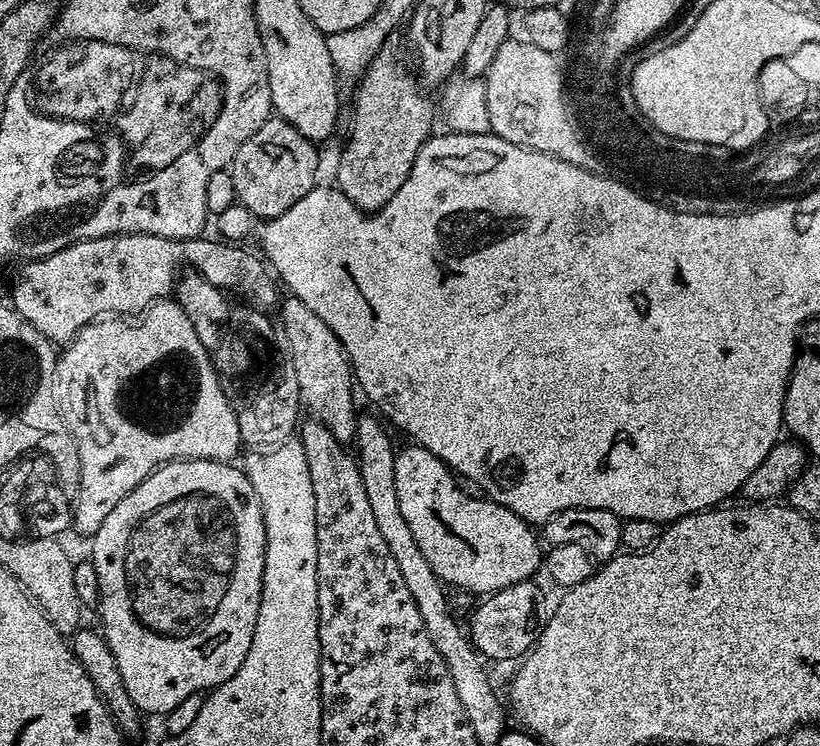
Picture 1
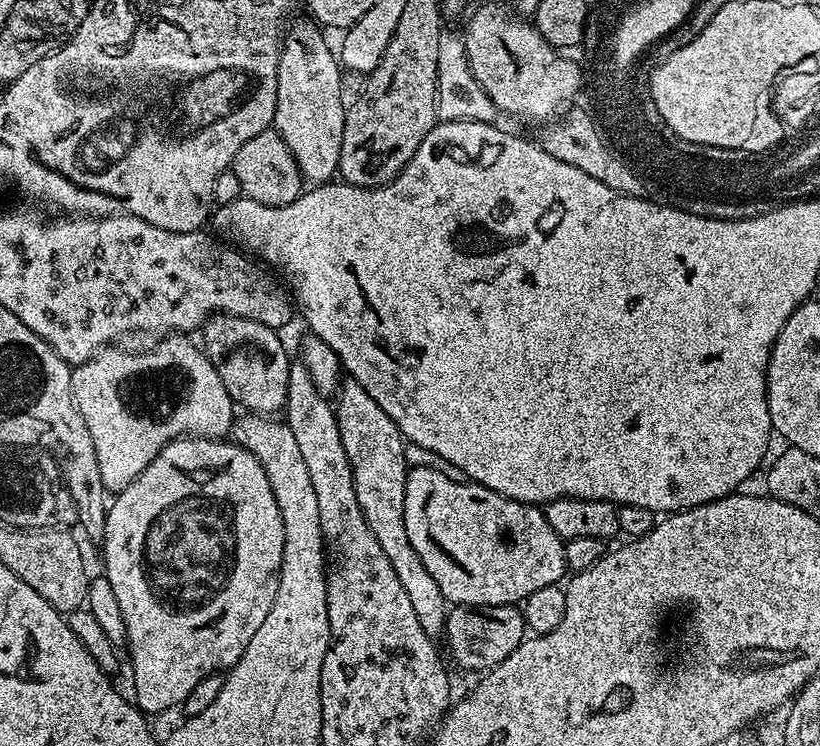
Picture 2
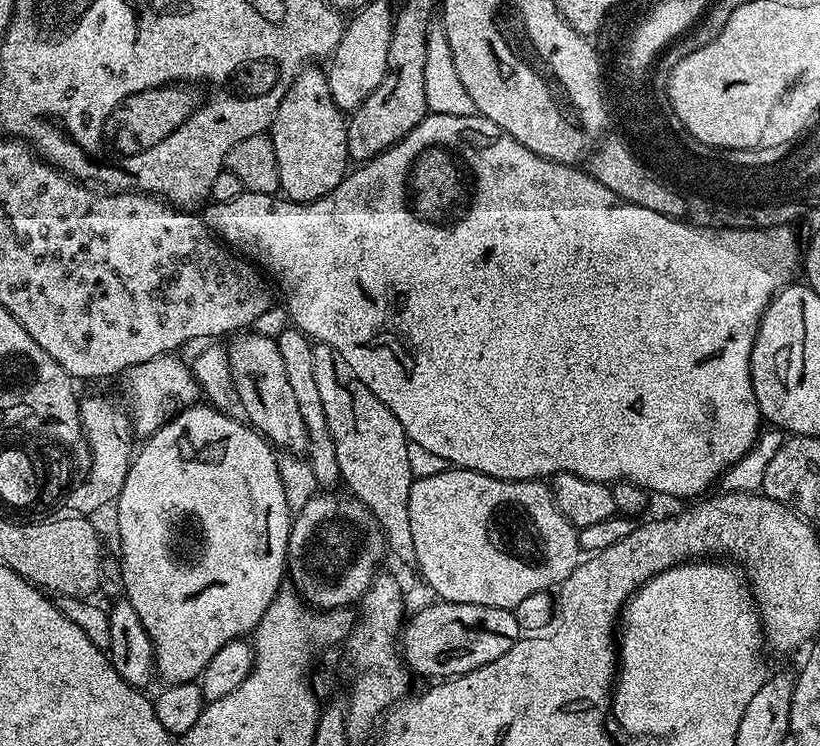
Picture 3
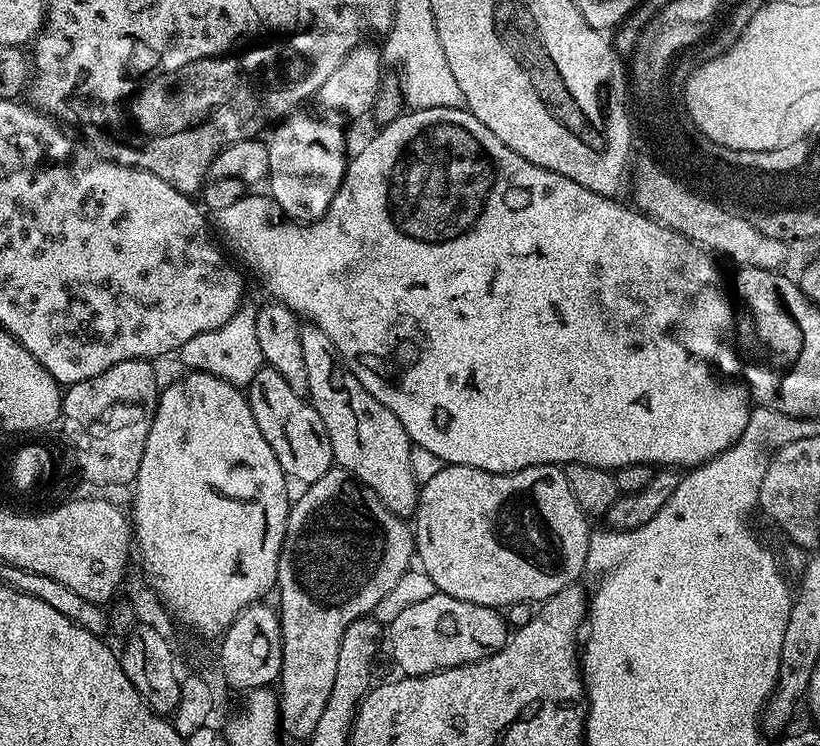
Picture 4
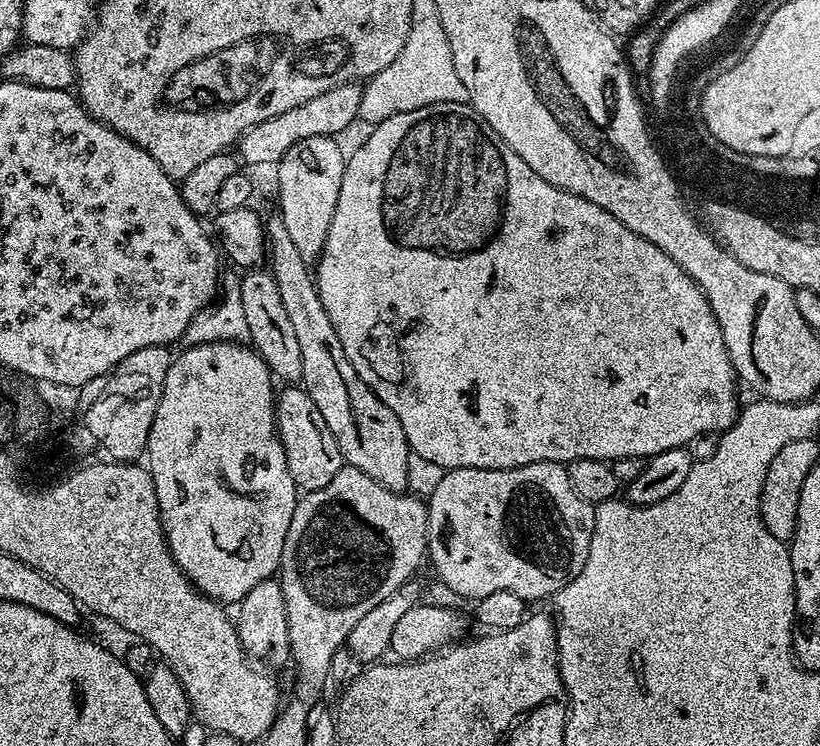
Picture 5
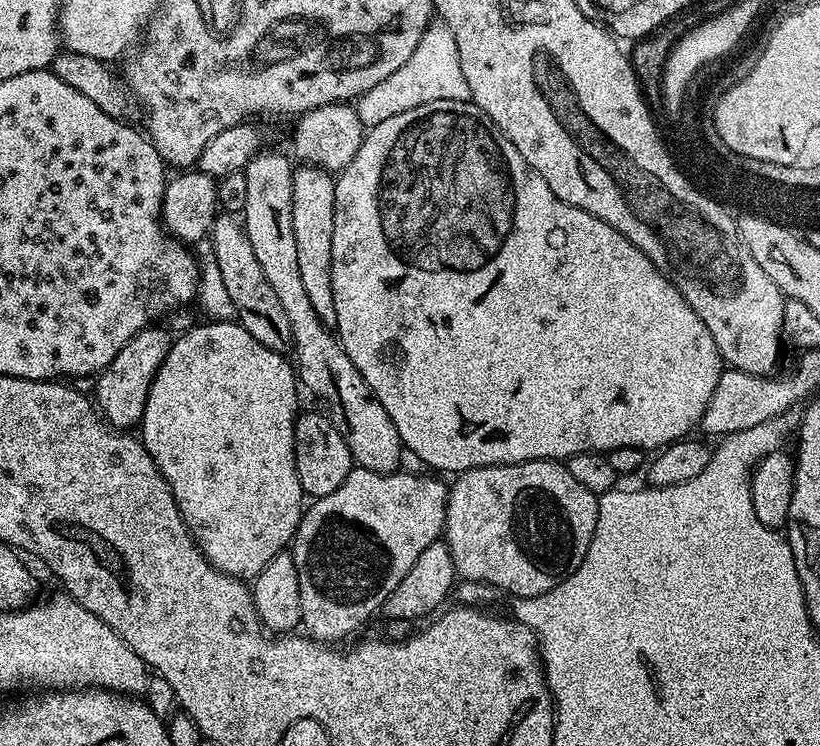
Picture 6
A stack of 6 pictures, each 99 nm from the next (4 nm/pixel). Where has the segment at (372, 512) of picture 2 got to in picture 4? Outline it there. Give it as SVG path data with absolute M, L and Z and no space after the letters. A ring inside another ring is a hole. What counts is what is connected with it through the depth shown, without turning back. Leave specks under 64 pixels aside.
M301 323L300 337L302 358L306 361L307 399L318 410L318 418L322 418L322 426L330 434L333 461L365 484L395 516L411 517L416 510L418 480L416 484L412 473L414 445L402 422L358 382L341 361L334 342L316 324Z

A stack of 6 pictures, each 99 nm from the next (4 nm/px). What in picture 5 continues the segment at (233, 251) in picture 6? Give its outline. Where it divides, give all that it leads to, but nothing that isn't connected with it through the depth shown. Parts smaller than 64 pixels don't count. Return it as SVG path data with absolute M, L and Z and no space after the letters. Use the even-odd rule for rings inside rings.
M245 271L240 281L248 340L254 351L266 362L273 377L280 379L281 376L282 379L288 380L284 382L300 382L302 381L302 353L290 317L282 307L282 294L278 294L278 282L274 282L271 271L256 271Z

